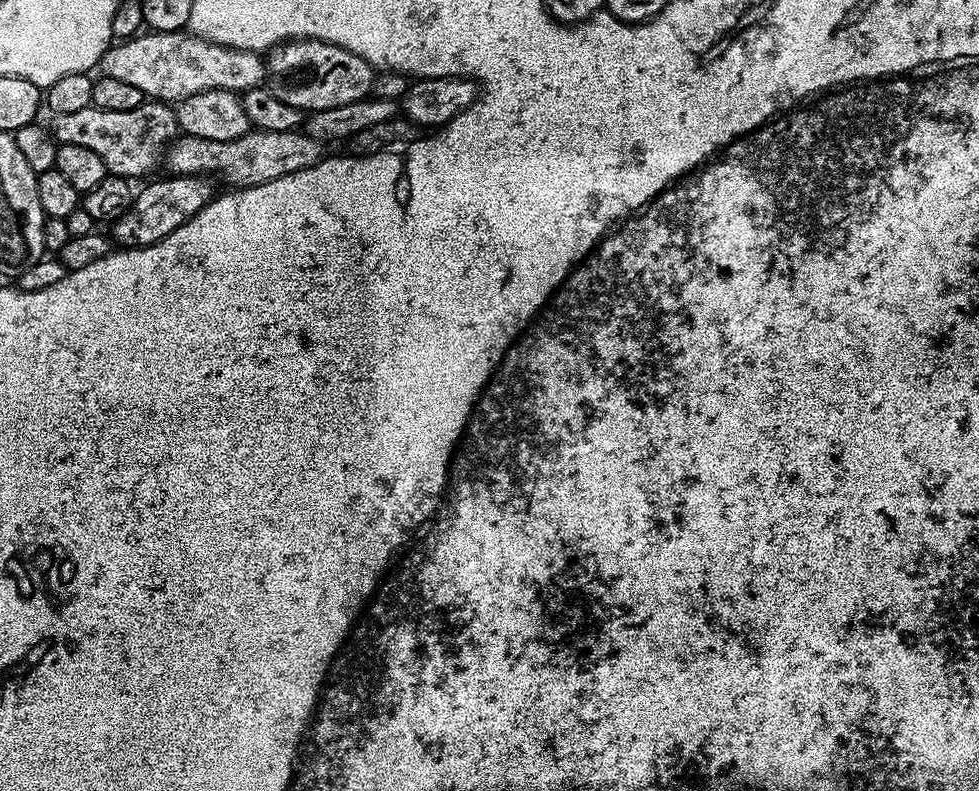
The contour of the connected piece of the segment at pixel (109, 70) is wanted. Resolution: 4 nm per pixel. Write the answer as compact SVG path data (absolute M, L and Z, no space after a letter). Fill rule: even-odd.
M145 31L131 40L116 42L105 52L98 65L99 71L110 78L119 78L122 82L142 90L145 98L156 102L179 102L190 98L190 94L198 94L206 90L226 90L243 94L252 88L259 88L266 80L266 60L261 53L247 52L237 48L227 48L221 44L212 44L201 36L193 36L191 32L154 32Z

